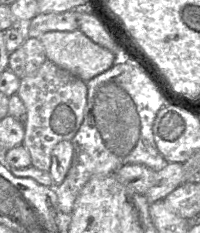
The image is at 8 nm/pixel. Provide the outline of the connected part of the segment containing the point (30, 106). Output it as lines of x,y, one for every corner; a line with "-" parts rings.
48,59
33,75
20,80
17,94
27,110
23,145
31,155
31,165
40,170
49,171
53,148
61,141
71,141
84,120
87,85
79,77
58,67

